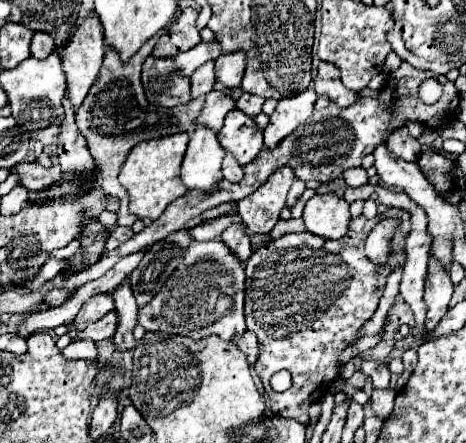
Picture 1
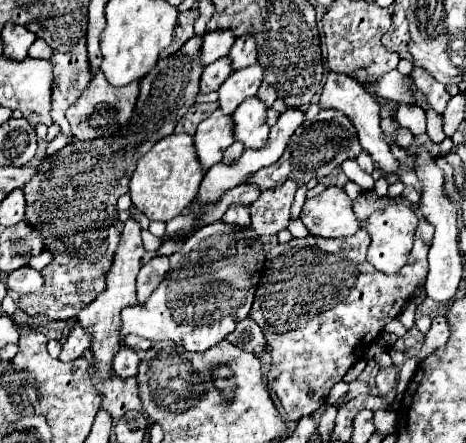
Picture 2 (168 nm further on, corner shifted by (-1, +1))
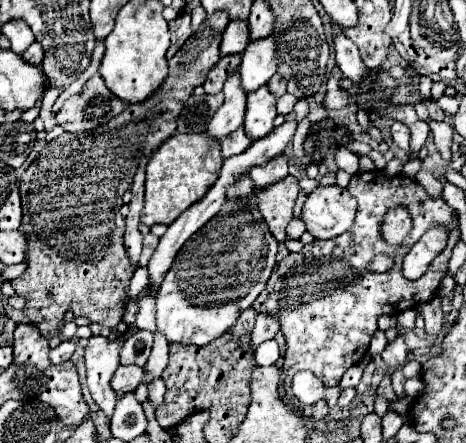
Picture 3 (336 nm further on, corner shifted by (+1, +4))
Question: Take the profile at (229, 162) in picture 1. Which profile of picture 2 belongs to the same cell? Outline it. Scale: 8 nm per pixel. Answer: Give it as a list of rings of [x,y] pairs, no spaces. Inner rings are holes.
[[[234,141],[228,149],[226,149],[226,153],[224,153],[224,163],[234,163],[240,155],[242,155],[242,151],[244,151],[244,145],[240,143],[240,141]]]

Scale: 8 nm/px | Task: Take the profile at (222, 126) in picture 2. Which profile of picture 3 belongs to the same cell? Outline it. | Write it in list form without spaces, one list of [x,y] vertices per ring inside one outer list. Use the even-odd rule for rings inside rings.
[[[236,72],[228,76],[222,92],[226,96],[224,104],[216,110],[208,124],[208,134],[216,140],[222,140],[230,132],[234,132],[242,124],[246,112],[246,92],[240,88],[240,76],[236,76]]]

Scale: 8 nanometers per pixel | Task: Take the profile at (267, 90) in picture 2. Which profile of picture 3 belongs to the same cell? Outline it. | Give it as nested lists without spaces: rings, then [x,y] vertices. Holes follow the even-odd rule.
[[[278,74],[272,76],[270,82],[268,82],[268,88],[274,92],[276,98],[284,96],[284,94],[286,94],[286,80],[284,80],[284,76],[278,76]]]

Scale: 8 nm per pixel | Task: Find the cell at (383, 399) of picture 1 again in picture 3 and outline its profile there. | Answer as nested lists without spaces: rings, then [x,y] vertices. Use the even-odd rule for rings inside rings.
[[[396,336],[392,342],[388,342],[388,346],[384,348],[382,352],[382,360],[386,362],[388,368],[398,368],[404,364],[406,360],[406,354],[408,354],[408,348],[406,348],[406,342],[402,336]]]

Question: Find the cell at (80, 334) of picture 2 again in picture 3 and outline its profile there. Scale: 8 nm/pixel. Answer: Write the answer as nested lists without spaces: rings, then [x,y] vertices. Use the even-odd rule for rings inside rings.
[[[62,342],[58,348],[50,350],[48,358],[50,358],[50,362],[52,362],[52,364],[64,364],[64,362],[68,362],[68,360],[72,358],[74,348],[76,348],[76,344],[74,344],[74,342]]]

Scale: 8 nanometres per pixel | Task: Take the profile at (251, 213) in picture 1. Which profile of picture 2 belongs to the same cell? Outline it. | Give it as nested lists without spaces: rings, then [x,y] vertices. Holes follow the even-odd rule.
[[[286,181],[274,189],[262,191],[260,197],[250,205],[252,229],[258,235],[276,235],[290,221],[290,205],[294,199],[294,191],[298,185],[294,181]]]

